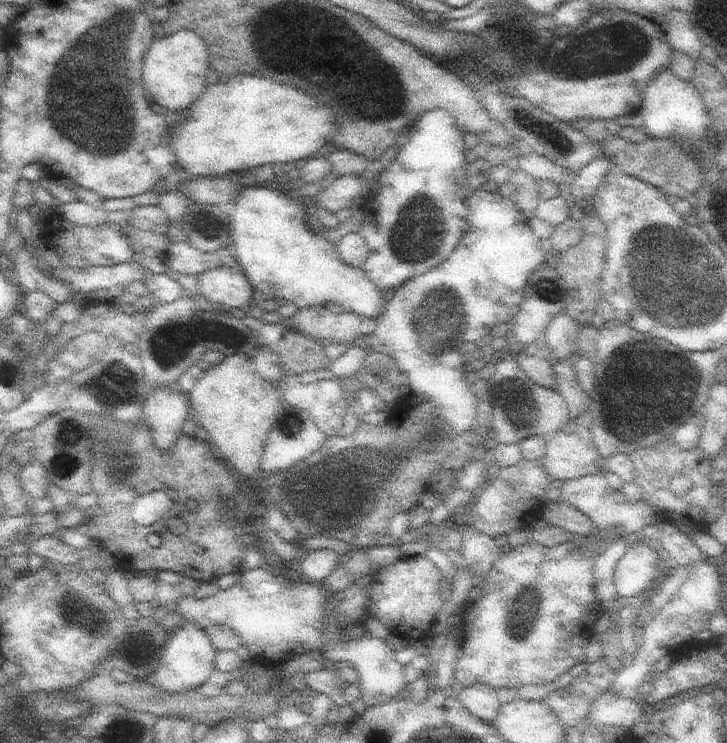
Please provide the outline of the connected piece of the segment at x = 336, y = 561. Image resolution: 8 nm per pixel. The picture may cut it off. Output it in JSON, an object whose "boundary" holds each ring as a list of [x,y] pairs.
{"boundary":[[[313,550],[299,564],[299,572],[305,580],[323,584],[333,574],[333,570],[337,570],[337,566],[341,564],[341,558],[337,558],[337,556],[339,554],[333,550]]]}

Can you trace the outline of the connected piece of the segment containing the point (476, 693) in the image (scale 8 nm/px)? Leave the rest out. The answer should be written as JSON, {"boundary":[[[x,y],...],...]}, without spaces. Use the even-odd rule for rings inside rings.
{"boundary":[[[473,684],[463,688],[461,694],[457,694],[457,698],[461,700],[461,704],[475,714],[477,718],[485,720],[487,724],[493,722],[499,716],[501,710],[501,702],[497,696],[497,690],[487,686],[487,684]]]}

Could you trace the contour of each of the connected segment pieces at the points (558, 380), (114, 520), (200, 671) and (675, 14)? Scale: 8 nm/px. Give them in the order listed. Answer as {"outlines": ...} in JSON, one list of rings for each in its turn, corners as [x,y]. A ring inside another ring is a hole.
{"outlines":[[[[567,360],[563,362],[557,362],[553,366],[553,376],[555,376],[555,384],[557,384],[557,392],[561,394],[561,398],[565,400],[567,408],[569,408],[569,416],[571,420],[577,420],[581,418],[587,410],[587,402],[589,402],[589,396],[585,396],[583,388],[579,386],[579,380],[577,380],[577,372],[575,372],[575,366]]],[[[91,416],[95,420],[95,428],[97,428],[97,438],[95,438],[95,456],[93,456],[93,494],[97,496],[97,506],[93,508],[93,514],[89,518],[89,528],[91,528],[91,538],[97,538],[99,544],[117,558],[119,566],[117,570],[133,574],[135,570],[161,570],[161,572],[177,572],[181,576],[191,576],[195,582],[213,582],[219,580],[221,576],[227,576],[231,572],[241,572],[241,562],[245,558],[245,544],[241,542],[241,536],[245,534],[245,524],[247,524],[247,516],[251,516],[251,508],[243,502],[243,498],[239,498],[237,492],[237,484],[239,478],[237,474],[229,468],[229,464],[213,450],[211,444],[207,444],[207,440],[199,434],[195,438],[191,436],[179,436],[175,448],[169,454],[163,454],[155,444],[153,438],[149,436],[149,428],[145,424],[145,420],[141,420],[139,424],[123,424],[111,418],[103,418],[103,416]],[[155,490],[165,490],[173,496],[173,508],[153,526],[139,526],[133,520],[133,504],[137,498],[141,498],[143,494],[155,492]],[[187,500],[195,500],[197,502],[197,512],[189,514],[185,510],[185,502]],[[227,502],[231,502],[235,508],[235,518],[231,522],[223,520],[219,516],[221,508],[219,506],[227,506]],[[169,518],[181,518],[185,522],[185,532],[181,536],[175,536],[167,530],[167,520]],[[149,532],[157,532],[161,536],[161,544],[157,548],[151,548],[147,544],[147,534]]],[[[181,622],[179,630],[171,636],[171,640],[167,642],[167,646],[163,650],[159,668],[153,674],[153,686],[167,694],[185,694],[189,690],[195,690],[201,684],[205,684],[205,680],[209,678],[209,674],[213,670],[217,670],[215,656],[217,656],[217,650],[211,644],[205,630],[201,630],[193,622]]],[[[671,10],[669,14],[665,14],[665,20],[667,20],[665,38],[671,44],[671,48],[681,50],[683,54],[691,56],[691,60],[697,62],[703,50],[703,42],[699,40],[695,26],[689,22],[687,14],[683,14],[681,10]]]]}

